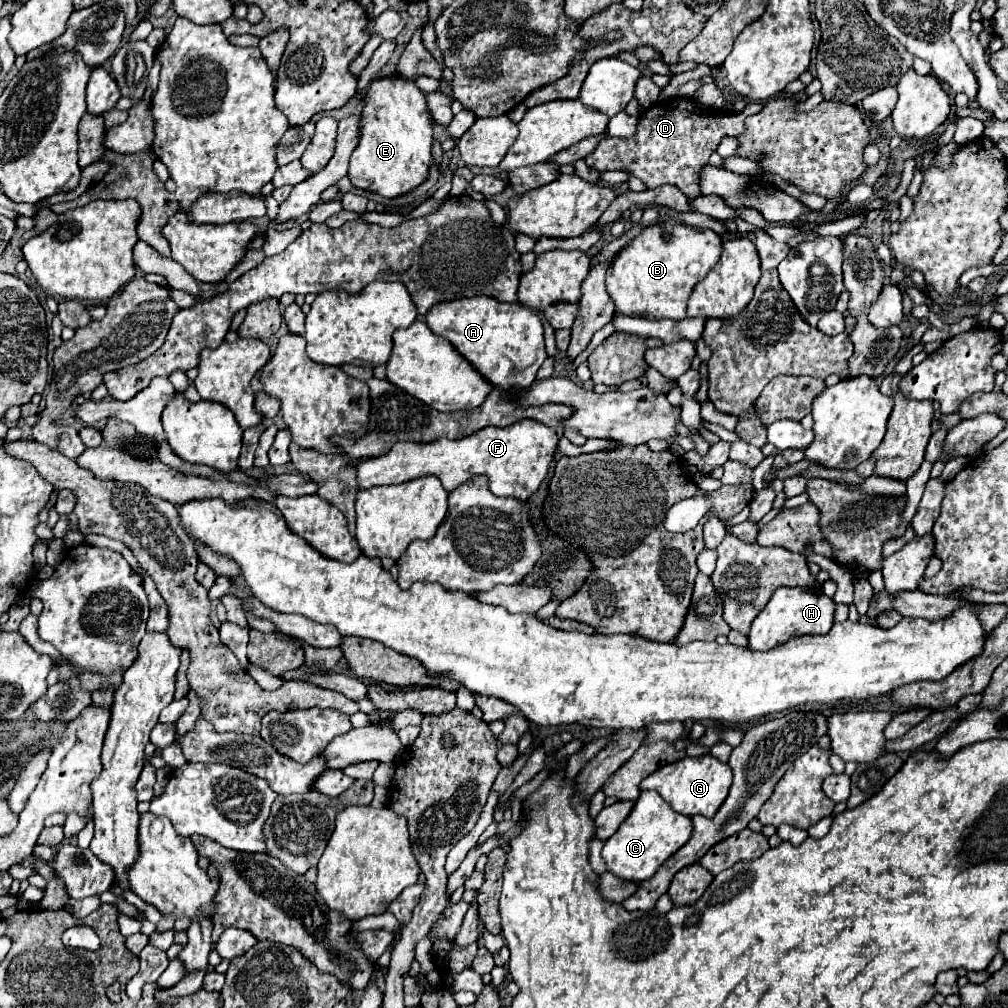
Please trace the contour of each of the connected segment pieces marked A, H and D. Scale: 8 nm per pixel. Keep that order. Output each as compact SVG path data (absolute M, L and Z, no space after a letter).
M490 296L460 298L430 308L426 324L434 334L446 338L492 386L502 390L528 388L548 358L540 318L520 304L504 304Z
M778 588L760 616L752 622L748 632L748 648L750 650L772 650L782 642L788 642L796 636L806 634L826 634L834 624L834 602L822 592L804 590L804 588Z
M688 98L664 100L638 116L638 128L632 138L607 135L585 161L598 172L630 172L646 182L648 188L672 184L678 186L688 198L698 198L700 172L708 164L710 154L716 152L724 136L740 136L744 132L744 118L744 114L736 112L706 110Z

